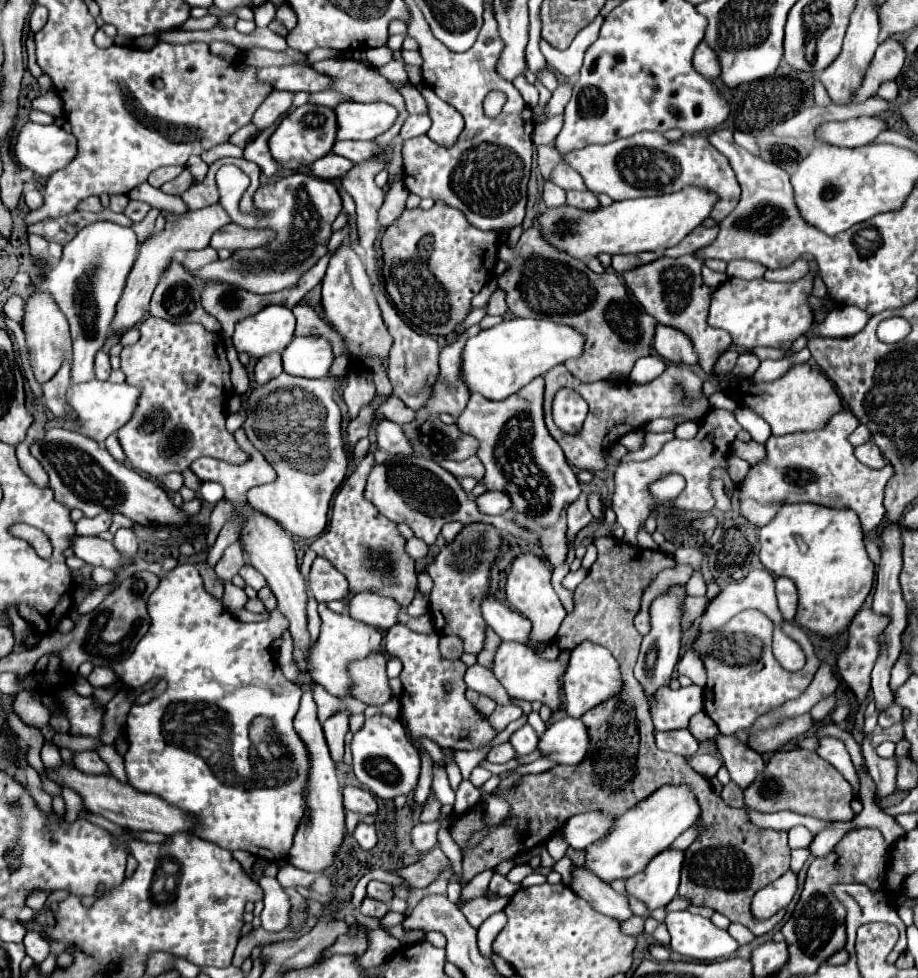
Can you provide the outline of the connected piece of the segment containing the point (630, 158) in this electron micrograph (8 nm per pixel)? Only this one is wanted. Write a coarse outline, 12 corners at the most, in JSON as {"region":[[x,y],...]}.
{"region":[[643,131],[567,155],[591,193],[615,201],[687,185],[739,201],[727,157],[703,135]]}

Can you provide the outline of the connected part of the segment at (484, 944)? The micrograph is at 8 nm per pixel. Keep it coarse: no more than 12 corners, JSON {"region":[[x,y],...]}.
{"region":[[505,911],[493,913],[477,929],[479,951],[491,959],[493,939],[507,923]]}

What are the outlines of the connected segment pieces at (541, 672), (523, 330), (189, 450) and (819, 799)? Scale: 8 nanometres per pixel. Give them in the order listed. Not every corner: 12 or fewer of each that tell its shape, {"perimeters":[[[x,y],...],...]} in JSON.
{"perimeters":[[[501,643],[493,673],[507,693],[561,711],[569,651],[547,661]],[[505,319],[467,341],[461,379],[505,399],[579,357],[569,325]],[[147,317],[117,431],[135,471],[249,455],[227,431],[219,333]],[[777,751],[755,811],[853,819],[851,785],[815,751]]]}

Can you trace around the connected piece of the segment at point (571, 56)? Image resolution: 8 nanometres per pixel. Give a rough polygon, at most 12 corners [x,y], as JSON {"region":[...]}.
{"region":[[603,15],[577,33],[569,49],[553,49],[541,41],[541,51],[557,73],[573,77],[585,51],[597,39]]}

